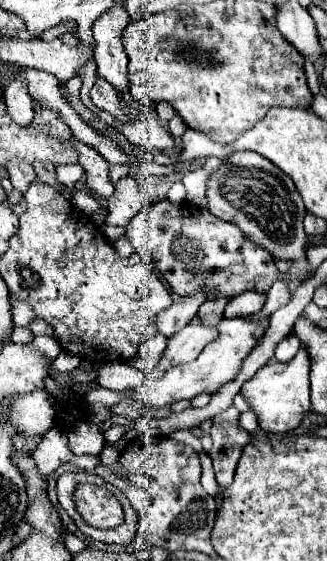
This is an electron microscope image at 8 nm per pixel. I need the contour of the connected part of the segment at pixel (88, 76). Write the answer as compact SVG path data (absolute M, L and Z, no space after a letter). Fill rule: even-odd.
M89 62L89 64L82 66L77 71L77 75L83 78L83 86L81 86L81 98L83 98L83 102L89 104L89 106L93 106L91 100L89 100L89 90L93 88L93 84L97 80L97 66L95 66L95 62Z

